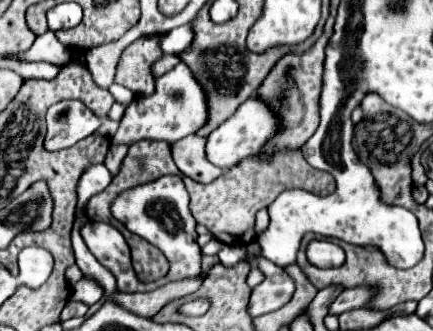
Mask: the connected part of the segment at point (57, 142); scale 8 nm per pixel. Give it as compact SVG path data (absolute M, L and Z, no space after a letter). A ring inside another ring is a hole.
M79 100L57 102L47 112L45 150L71 148L79 140L91 136L93 132L99 132L99 134L111 138L117 130L117 122L123 118L125 110L127 110L125 104L113 104L111 120L107 118L101 126L101 118L95 116L83 102L79 102ZM113 120L117 120L117 122L113 122Z

